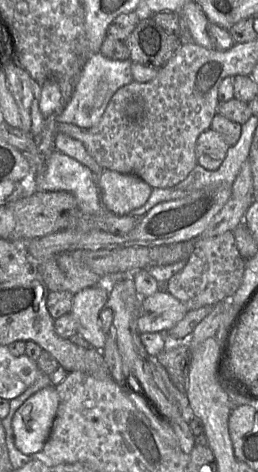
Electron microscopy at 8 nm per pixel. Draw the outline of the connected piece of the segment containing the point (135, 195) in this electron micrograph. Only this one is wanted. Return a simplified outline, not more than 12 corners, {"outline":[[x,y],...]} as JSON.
{"outline":[[104,169],[97,176],[103,206],[126,215],[152,187],[138,176]]}

